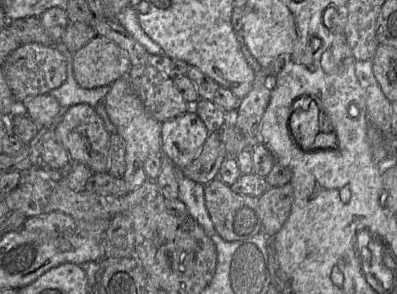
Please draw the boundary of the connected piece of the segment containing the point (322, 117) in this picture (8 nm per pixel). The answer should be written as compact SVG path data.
M311 101L309 104L309 108L307 110L295 110L291 114L290 118L290 125L292 129L292 133L294 136L300 138L300 142L302 146L307 149L309 148L314 142L316 142L318 135L323 132L331 132L333 131L333 126L328 117L326 111L315 102Z

